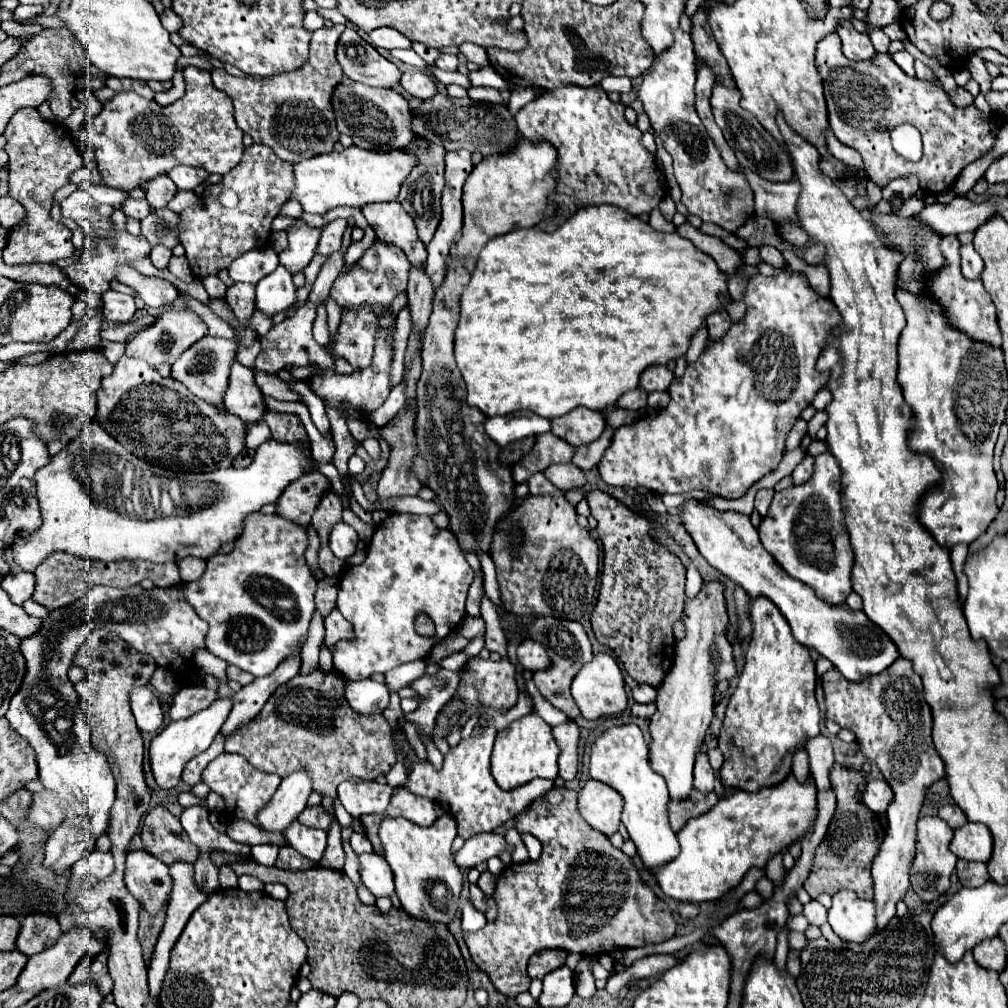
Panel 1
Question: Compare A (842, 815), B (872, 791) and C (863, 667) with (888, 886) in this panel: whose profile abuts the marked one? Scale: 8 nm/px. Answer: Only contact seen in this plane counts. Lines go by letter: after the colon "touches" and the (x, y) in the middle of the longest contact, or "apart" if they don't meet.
A: touches (873, 858)
B: touches (893, 793)
C: touches (863, 678)

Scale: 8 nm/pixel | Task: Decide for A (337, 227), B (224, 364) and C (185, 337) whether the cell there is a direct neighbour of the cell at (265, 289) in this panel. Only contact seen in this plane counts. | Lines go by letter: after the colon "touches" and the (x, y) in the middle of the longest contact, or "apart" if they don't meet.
A: apart
B: apart
C: apart

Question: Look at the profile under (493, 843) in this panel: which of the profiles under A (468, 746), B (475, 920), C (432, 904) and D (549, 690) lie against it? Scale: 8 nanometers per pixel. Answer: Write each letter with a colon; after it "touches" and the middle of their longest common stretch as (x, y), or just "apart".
A: touches (478, 833)
B: apart
C: touches (456, 863)
D: apart

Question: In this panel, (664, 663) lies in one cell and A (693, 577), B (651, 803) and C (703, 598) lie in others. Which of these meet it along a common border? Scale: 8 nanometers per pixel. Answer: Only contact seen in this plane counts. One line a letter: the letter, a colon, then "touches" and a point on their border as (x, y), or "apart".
A: touches (685, 584)
B: apart
C: touches (671, 666)

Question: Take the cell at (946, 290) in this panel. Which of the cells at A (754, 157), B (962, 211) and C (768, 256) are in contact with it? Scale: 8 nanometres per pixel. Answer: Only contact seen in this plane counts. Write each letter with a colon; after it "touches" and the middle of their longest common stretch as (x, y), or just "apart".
A: apart
B: touches (949, 234)
C: apart

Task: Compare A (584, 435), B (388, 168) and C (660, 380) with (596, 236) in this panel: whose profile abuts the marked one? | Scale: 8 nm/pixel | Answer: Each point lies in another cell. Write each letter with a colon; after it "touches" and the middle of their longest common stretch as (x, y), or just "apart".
A: touches (578, 407)
B: apart
C: touches (646, 369)

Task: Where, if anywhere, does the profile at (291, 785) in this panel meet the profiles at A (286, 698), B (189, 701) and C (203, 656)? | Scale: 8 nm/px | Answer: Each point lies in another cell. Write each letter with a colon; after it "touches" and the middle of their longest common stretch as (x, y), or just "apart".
A: touches (306, 772)
B: apart
C: apart

